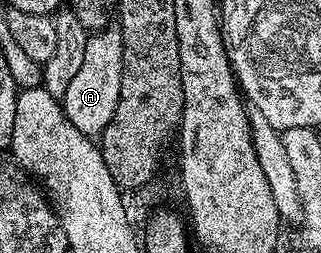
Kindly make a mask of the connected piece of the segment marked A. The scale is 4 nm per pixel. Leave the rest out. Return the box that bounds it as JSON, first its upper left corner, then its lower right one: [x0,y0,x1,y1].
[62,27,123,137]

